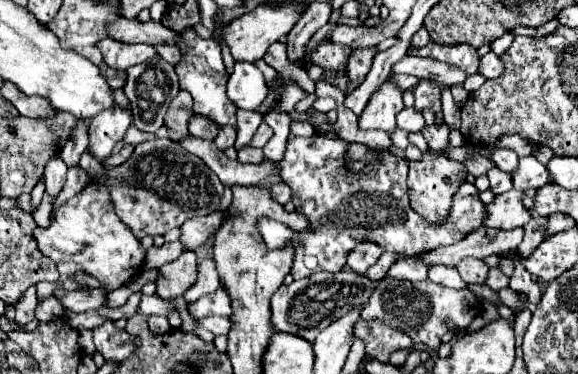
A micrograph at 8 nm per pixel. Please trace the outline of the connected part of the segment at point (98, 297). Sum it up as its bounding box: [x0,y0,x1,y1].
[59,288,107,312]

